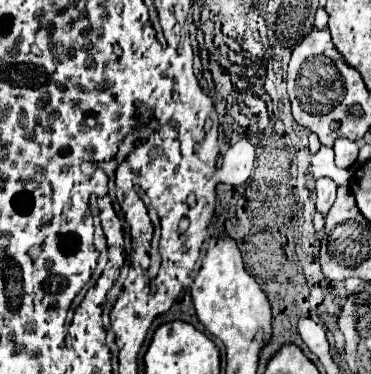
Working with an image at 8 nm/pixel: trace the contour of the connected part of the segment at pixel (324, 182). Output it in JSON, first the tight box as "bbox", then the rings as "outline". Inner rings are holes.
{"bbox":[316,178,336,216],"outline":[[[320,178],[316,182],[316,210],[326,216],[330,206],[334,204],[336,198],[336,184],[330,178]]]}

